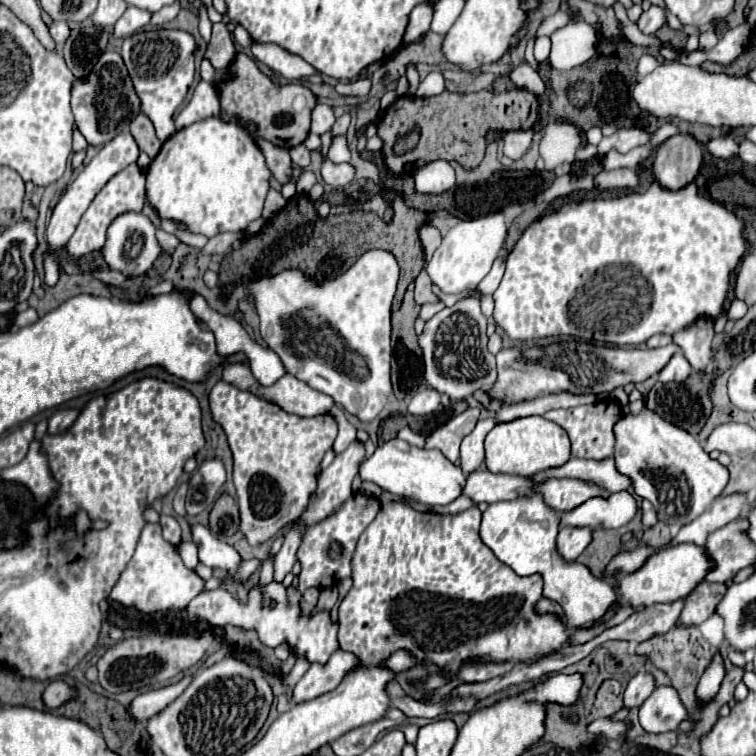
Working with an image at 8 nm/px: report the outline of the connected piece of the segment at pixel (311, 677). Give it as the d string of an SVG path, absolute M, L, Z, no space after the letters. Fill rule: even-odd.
M336 651L326 665L310 665L306 675L298 681L292 691L294 703L312 701L332 689L336 689L342 677L358 665L358 659L348 651Z

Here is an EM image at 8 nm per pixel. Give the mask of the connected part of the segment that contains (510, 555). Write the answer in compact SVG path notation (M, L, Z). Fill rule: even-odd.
M540 493L524 495L520 499L512 501L498 501L490 503L488 509L482 515L482 527L480 527L480 539L482 543L504 563L508 565L516 575L528 577L528 575L544 575L544 597L558 601L564 607L564 615L572 627L592 627L594 621L602 619L608 607L616 605L616 593L612 585L592 575L592 571L582 563L568 563L562 559L562 555L556 549L556 535L560 533L560 513L552 511Z

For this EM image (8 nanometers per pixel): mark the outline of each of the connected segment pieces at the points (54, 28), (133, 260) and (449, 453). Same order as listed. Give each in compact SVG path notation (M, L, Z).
M52 21L52 23L48 25L48 29L50 29L50 35L52 35L52 39L56 41L56 45L62 47L64 41L68 39L68 35L70 35L68 25L66 25L64 21Z
M122 213L118 215L108 231L106 231L106 243L102 247L102 257L108 263L110 269L116 269L120 273L124 273L126 277L136 277L136 275L144 275L154 261L162 255L162 247L156 239L156 225L144 215L144 213Z
M468 407L464 413L452 417L446 425L438 427L428 439L426 439L426 445L424 449L438 449L442 451L442 455L456 463L458 461L458 447L460 447L460 441L474 429L476 421L478 421L478 415L480 415L480 409L472 409Z

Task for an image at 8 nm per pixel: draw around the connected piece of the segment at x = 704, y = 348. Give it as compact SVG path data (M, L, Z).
M698 319L694 325L674 335L674 343L682 349L684 357L696 371L704 371L708 367L712 357L712 349L710 349L712 339L714 339L712 319Z

